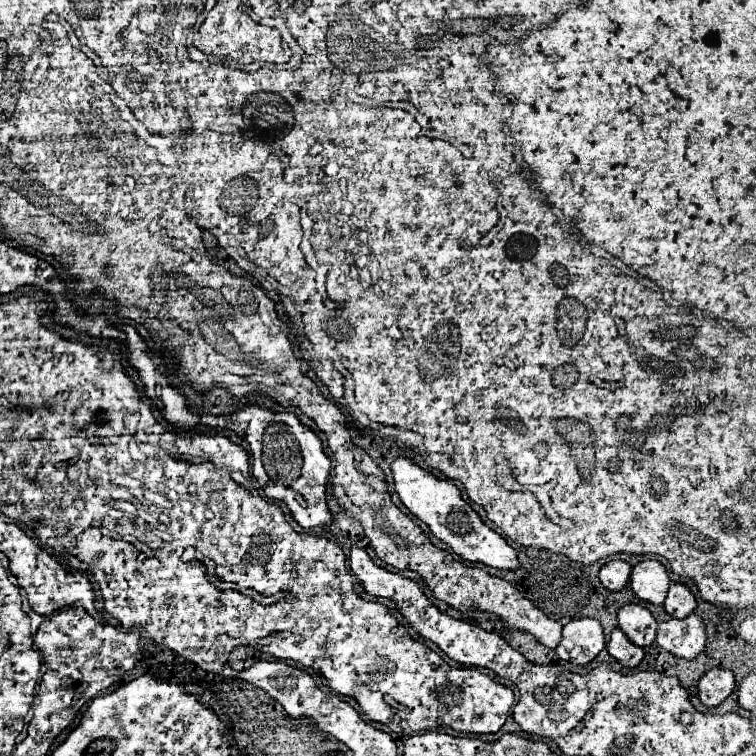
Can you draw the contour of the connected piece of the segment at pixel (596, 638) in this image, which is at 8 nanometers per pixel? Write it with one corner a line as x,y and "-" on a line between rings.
580,618
564,626
556,654
564,662
586,666
602,652
602,648
604,648
604,634
600,622
594,618

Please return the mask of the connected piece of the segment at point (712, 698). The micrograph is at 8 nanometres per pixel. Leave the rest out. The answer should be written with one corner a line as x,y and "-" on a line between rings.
714,668
702,676
698,684
698,698
706,708
720,706
734,690
734,674
724,668

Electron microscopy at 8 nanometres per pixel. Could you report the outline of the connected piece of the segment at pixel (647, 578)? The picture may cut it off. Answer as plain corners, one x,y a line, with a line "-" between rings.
644,560
634,566
630,576
630,588
638,600
662,606
670,588
670,578
660,562

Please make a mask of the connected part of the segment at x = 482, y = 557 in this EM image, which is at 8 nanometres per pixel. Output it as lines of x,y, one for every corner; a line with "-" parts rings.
396,458
392,462
392,472
394,472
396,492
402,504
416,518
420,518
430,528
430,532
440,542
444,542
454,554
458,554
462,560
480,562
480,564
500,568
500,570
516,570
520,566
514,548
500,534
490,530
480,520
480,516
472,510
472,506
462,500
460,490
456,488
454,482
438,480
430,472
424,472
422,468
418,468
410,458

